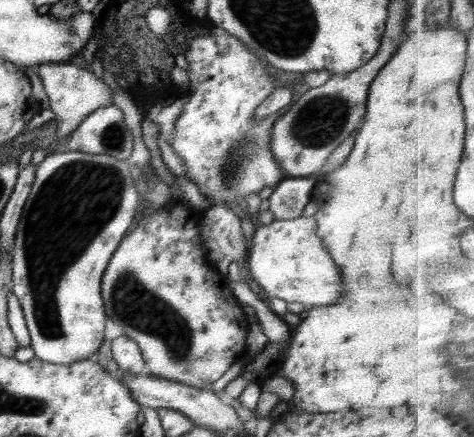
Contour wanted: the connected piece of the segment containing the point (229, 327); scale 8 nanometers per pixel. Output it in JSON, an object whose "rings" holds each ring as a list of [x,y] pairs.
{"rings":[[[171,200],[165,208],[153,211],[136,222],[107,263],[101,277],[105,314],[121,326],[123,334],[138,344],[145,365],[143,374],[209,389],[246,350],[250,329],[247,315],[229,286],[223,270],[211,264],[199,236],[202,210]]]}

